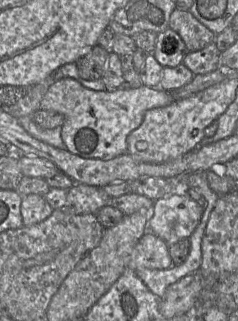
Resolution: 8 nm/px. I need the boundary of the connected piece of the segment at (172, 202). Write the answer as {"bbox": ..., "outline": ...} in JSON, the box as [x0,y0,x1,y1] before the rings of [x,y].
{"bbox":[148,191,202,244],"outline":[[[185,191],[154,201],[149,212],[148,230],[167,244],[188,239],[198,226],[202,207]]]}

